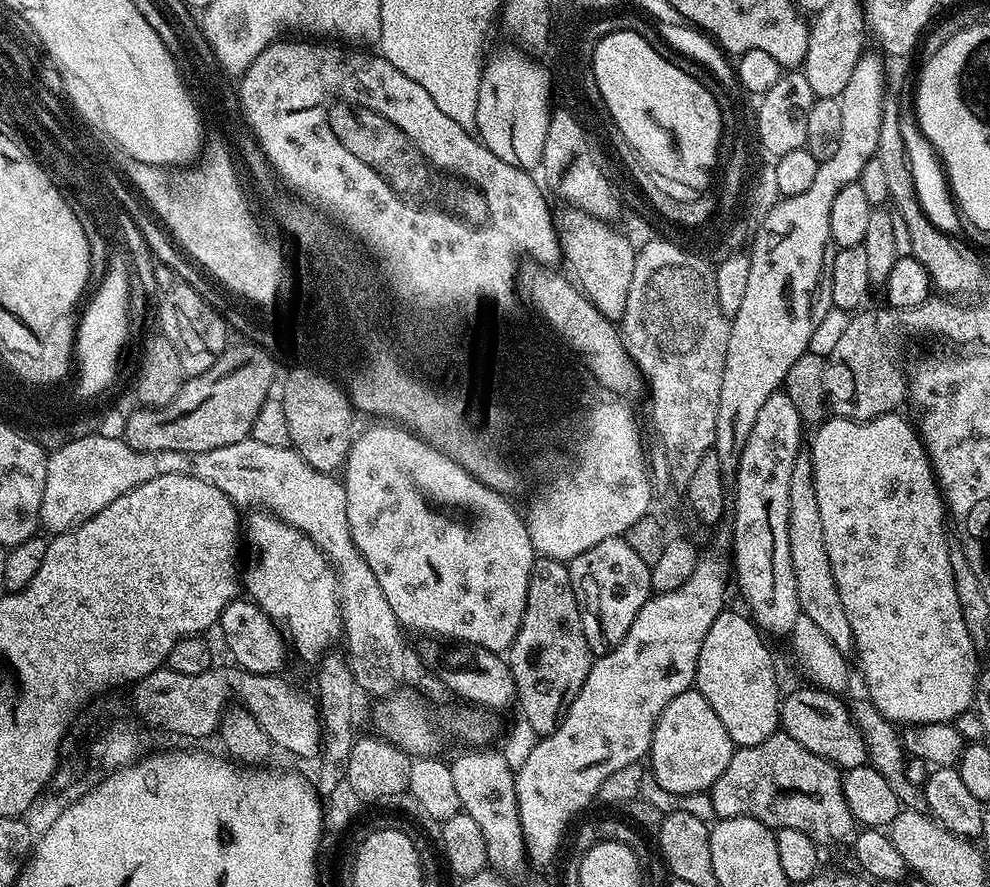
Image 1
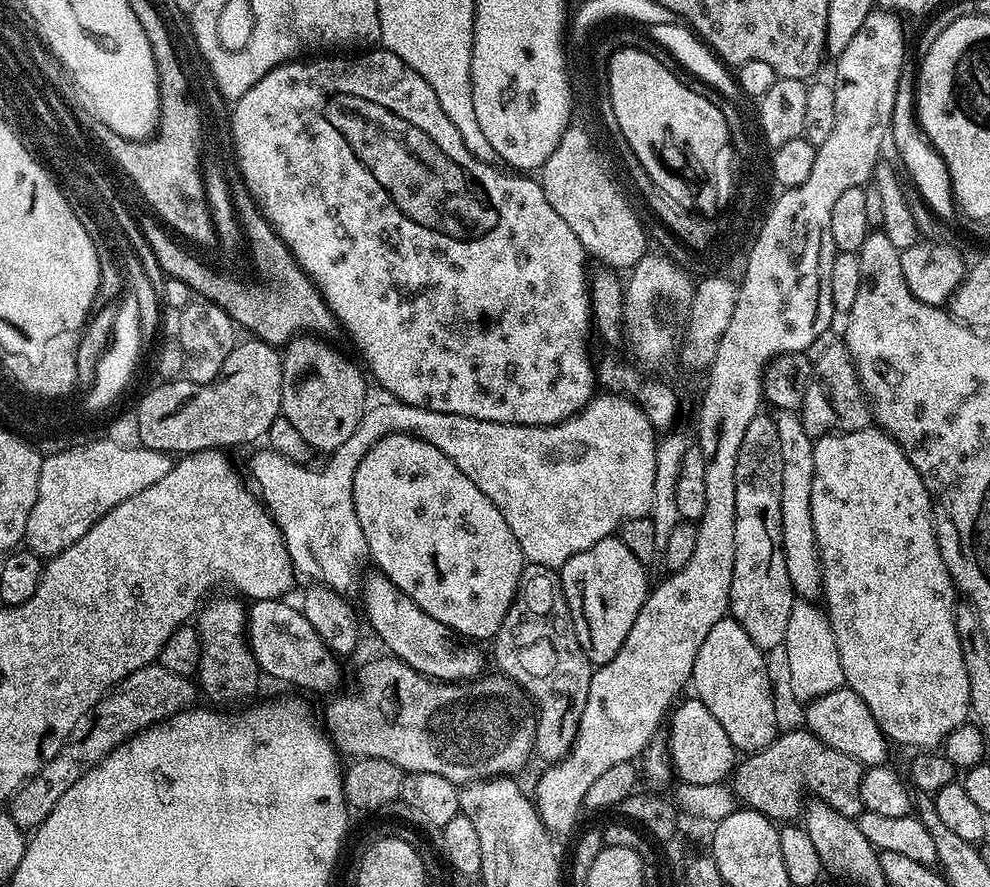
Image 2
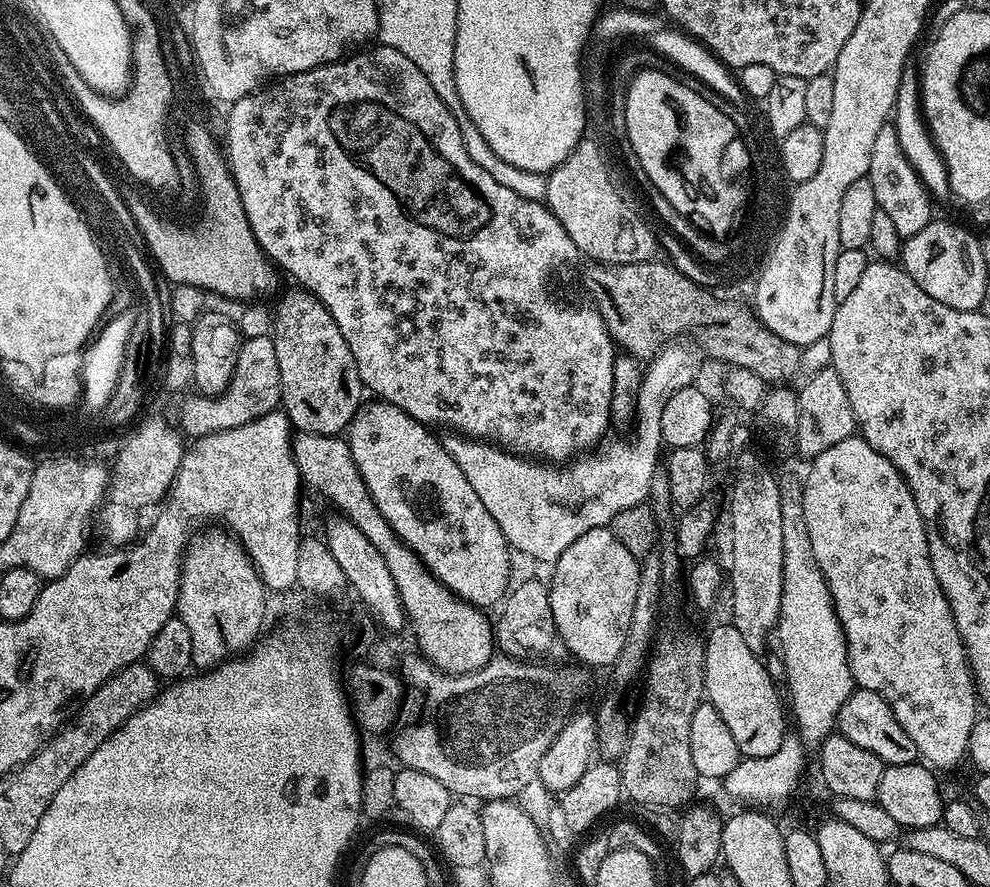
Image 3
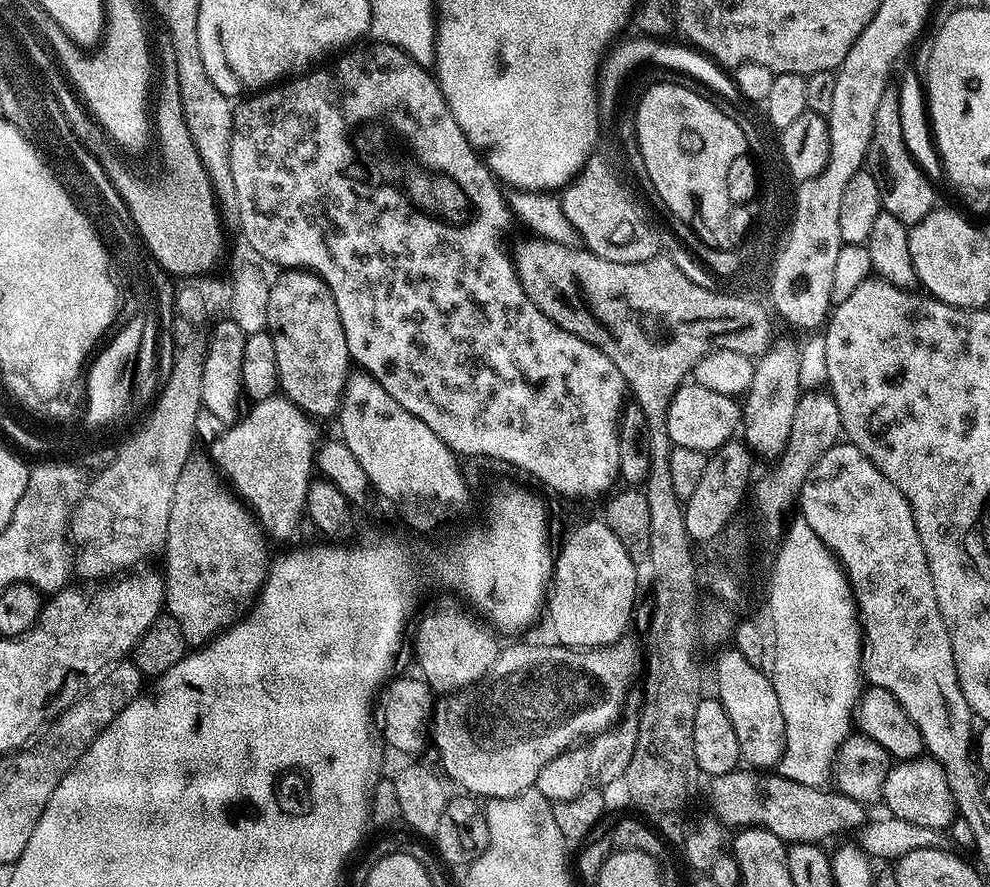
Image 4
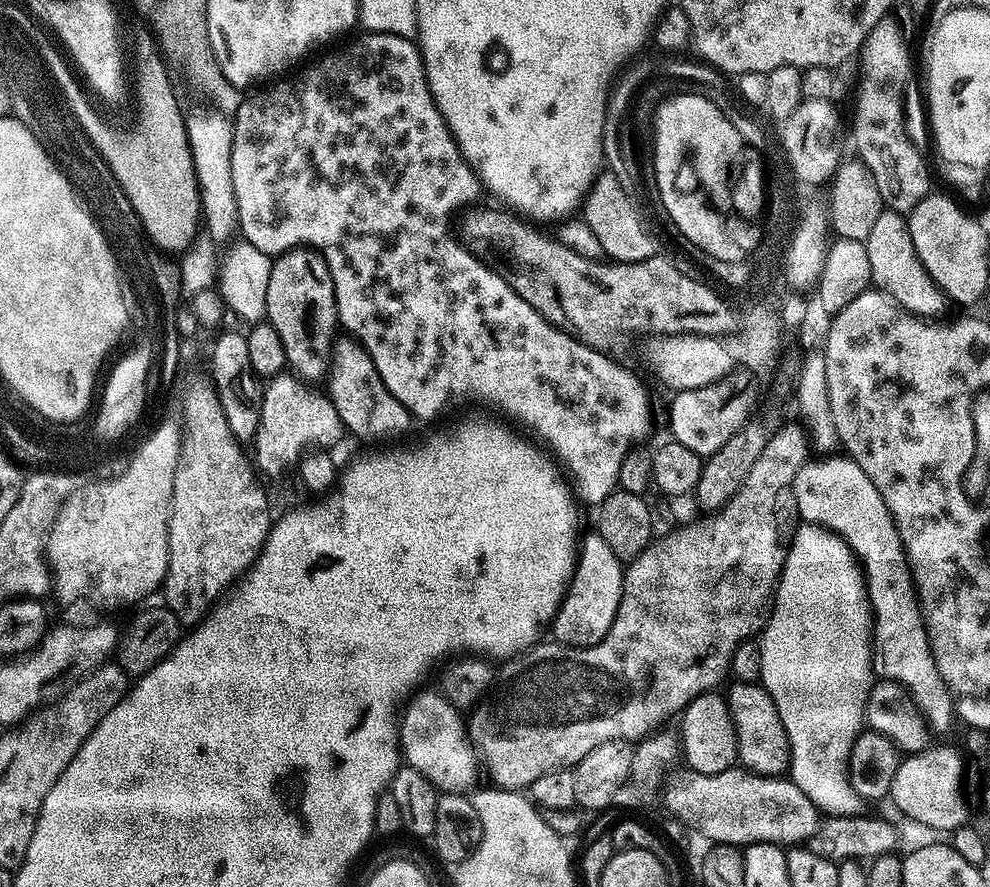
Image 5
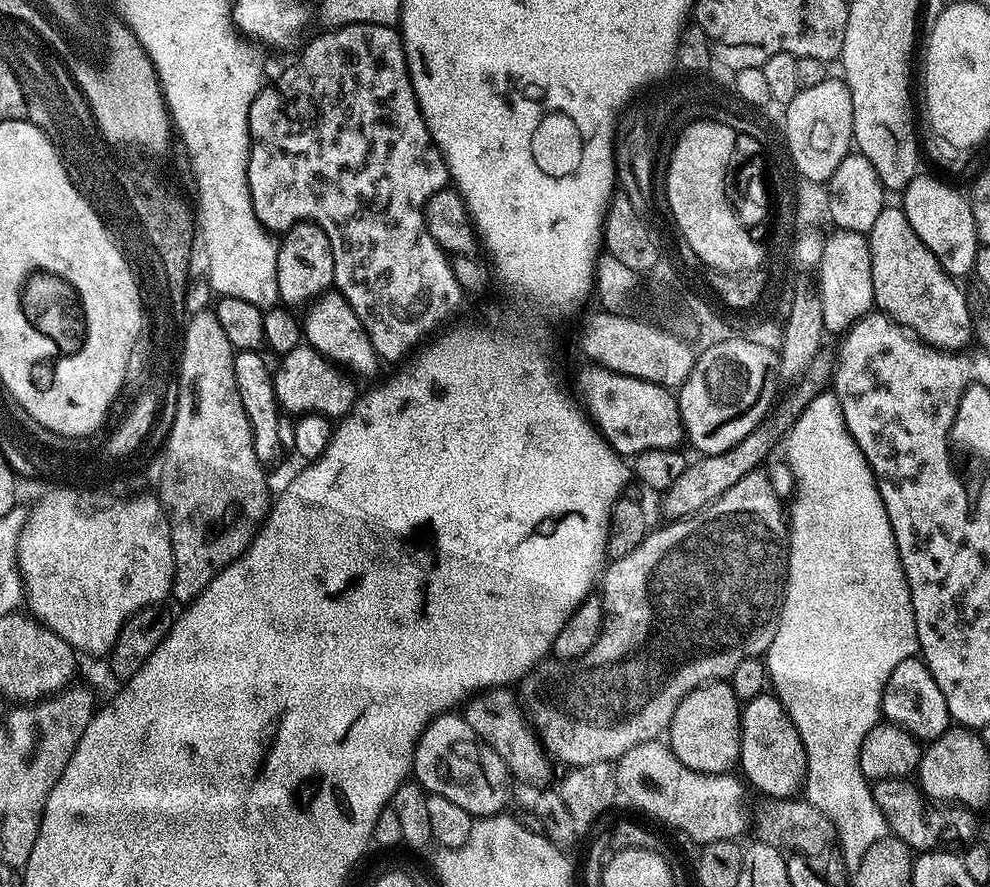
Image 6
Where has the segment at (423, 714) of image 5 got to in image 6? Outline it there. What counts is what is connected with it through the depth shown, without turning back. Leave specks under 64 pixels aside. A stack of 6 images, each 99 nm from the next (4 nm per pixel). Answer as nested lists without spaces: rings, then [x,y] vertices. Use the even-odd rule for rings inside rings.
[[[449,710],[441,712],[428,723],[416,742],[412,759],[415,783],[433,796],[450,798],[473,818],[498,816],[508,804],[510,773],[503,758],[489,744],[478,739],[463,715]]]

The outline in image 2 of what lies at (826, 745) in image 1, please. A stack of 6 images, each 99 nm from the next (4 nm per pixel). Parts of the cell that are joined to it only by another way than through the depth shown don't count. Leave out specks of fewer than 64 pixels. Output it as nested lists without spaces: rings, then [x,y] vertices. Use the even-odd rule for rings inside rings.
[[[845,686],[825,696],[817,696],[807,708],[808,713],[804,716],[807,731],[813,732],[823,744],[842,750],[842,754],[850,754],[850,758],[865,766],[880,766],[887,761],[884,759],[888,756],[890,741],[870,712],[870,706],[866,706],[852,688]]]

